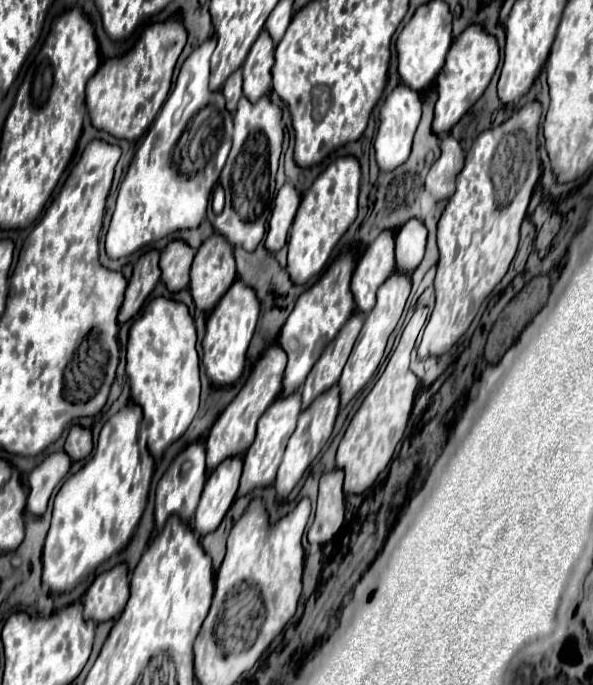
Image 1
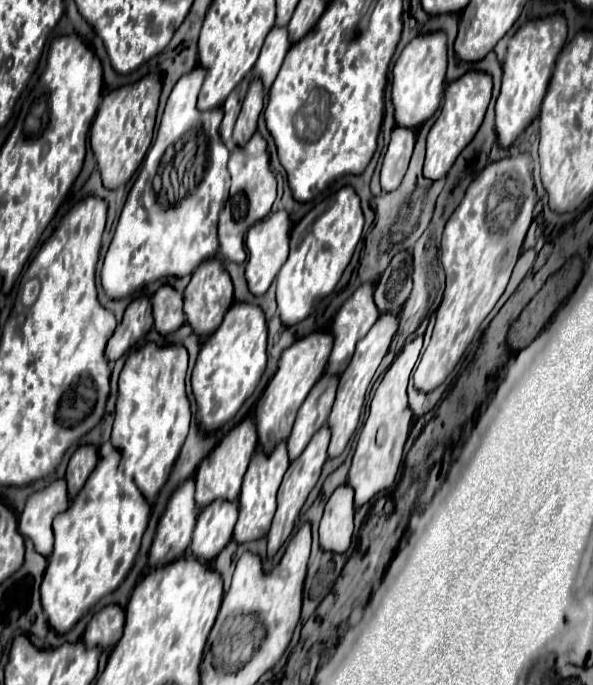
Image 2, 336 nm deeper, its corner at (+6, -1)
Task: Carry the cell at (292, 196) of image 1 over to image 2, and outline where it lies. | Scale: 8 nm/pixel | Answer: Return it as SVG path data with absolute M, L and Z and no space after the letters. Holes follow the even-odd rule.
M277 210L271 216L267 216L265 220L257 222L255 226L249 228L247 238L245 238L245 246L249 250L249 262L247 262L247 284L251 294L261 296L267 292L267 288L271 286L273 278L277 276L279 268L285 264L287 254L289 254L289 230L291 230L291 222L289 222L289 214L285 210Z

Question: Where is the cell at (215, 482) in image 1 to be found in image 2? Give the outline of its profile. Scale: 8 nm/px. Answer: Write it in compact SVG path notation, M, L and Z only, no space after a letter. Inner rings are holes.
M213 500L199 512L191 552L201 562L211 562L227 546L233 536L237 512L239 504L229 500Z

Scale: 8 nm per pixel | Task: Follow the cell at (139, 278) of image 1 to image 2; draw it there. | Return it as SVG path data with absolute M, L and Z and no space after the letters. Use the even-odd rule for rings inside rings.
M139 296L135 298L125 314L123 320L117 324L113 336L107 342L107 350L105 356L115 362L119 356L123 356L141 336L145 336L149 332L149 328L153 326L153 316L151 316L151 300L147 296Z

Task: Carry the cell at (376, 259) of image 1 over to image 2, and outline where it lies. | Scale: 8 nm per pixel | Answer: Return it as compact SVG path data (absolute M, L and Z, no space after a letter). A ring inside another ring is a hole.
M361 284L349 300L343 302L333 318L333 338L335 346L329 356L327 372L341 374L355 350L355 344L369 332L369 328L379 318L379 308L373 300L373 284Z

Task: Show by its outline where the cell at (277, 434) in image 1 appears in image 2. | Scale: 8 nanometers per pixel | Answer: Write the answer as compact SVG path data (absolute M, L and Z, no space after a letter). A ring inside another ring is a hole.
M279 442L273 452L263 452L263 450L255 450L251 464L247 468L247 474L243 478L243 486L241 486L241 494L239 494L239 520L235 524L235 532L233 538L235 542L251 542L257 538L263 538L271 526L271 518L275 514L275 496L277 496L277 488L281 484L281 478L285 474L289 466L289 458L287 458L287 446L285 442Z

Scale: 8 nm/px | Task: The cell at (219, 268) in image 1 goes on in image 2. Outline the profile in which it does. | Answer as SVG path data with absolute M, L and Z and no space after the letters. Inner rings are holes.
M209 258L209 260L201 262L197 266L197 270L193 272L191 282L185 288L185 308L183 310L185 310L187 322L193 328L193 332L199 334L201 338L207 338L209 334L213 334L219 328L219 322L223 320L231 302L233 302L233 284L231 284L231 276L225 270L225 266L221 264L221 260Z

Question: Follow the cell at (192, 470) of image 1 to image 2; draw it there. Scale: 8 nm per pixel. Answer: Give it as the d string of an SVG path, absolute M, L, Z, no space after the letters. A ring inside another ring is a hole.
M187 478L171 494L167 508L157 524L153 546L149 550L151 566L163 566L167 562L173 562L173 558L183 556L185 548L189 546L199 514L193 492L195 492L195 480Z

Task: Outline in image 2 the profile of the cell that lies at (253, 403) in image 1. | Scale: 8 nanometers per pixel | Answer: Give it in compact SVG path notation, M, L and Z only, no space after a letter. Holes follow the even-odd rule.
M243 418L229 434L225 434L225 438L203 458L203 462L199 464L197 472L195 472L195 482L197 482L197 490L195 490L195 502L199 508L207 506L207 502L213 502L215 498L225 498L225 500L237 500L239 490L241 490L241 482L243 482L243 474L249 466L251 454L257 448L257 428L255 422L251 418Z

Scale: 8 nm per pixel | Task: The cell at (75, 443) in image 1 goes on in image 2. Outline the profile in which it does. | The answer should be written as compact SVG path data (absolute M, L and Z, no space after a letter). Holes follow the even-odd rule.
M87 444L87 446L79 446L79 448L75 450L75 454L71 456L71 460L69 460L69 464L67 464L67 472L65 472L69 498L75 498L75 494L81 490L83 482L85 482L87 476L93 472L97 460L99 460L97 446Z

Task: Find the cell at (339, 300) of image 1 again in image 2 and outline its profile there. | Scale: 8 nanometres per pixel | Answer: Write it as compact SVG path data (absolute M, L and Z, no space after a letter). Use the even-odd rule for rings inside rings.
M311 332L303 336L301 340L293 342L289 348L283 350L279 368L271 382L267 384L263 396L257 402L255 408L255 422L257 422L257 434L259 434L259 444L265 452L271 452L273 446L281 440L285 440L291 432L291 426L295 422L295 414L299 406L303 404L305 396L313 388L313 384L323 376L329 354L333 348L333 336L327 332Z

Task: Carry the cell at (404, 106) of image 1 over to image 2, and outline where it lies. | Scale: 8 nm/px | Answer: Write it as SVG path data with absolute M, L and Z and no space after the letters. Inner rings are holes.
M403 126L393 128L391 140L383 158L383 166L381 166L381 188L385 192L391 192L401 184L401 178L407 170L407 164L413 152L413 144L415 144L413 128L403 128Z

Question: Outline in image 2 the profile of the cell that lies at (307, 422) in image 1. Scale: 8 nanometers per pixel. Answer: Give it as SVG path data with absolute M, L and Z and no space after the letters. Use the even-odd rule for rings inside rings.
M323 424L323 426L313 434L313 438L311 438L311 442L307 444L307 448L303 450L303 454L289 464L289 468L287 468L287 472L285 472L285 476L283 476L279 494L277 494L277 512L275 512L275 516L273 516L271 530L269 530L269 534L267 534L267 540L269 540L269 544L267 544L267 554L269 554L269 556L275 556L275 552L283 546L283 542L285 542L285 540L289 538L289 534L291 534L291 530L293 530L293 526L295 526L295 520L297 520L297 516L299 516L299 512L301 512L301 508L303 508L303 504L305 504L305 500L307 500L307 494L309 494L311 488L315 486L315 482L317 482L317 478L319 478L319 474L321 474L321 466L323 466L323 462L327 460L329 436L331 436L329 426Z

